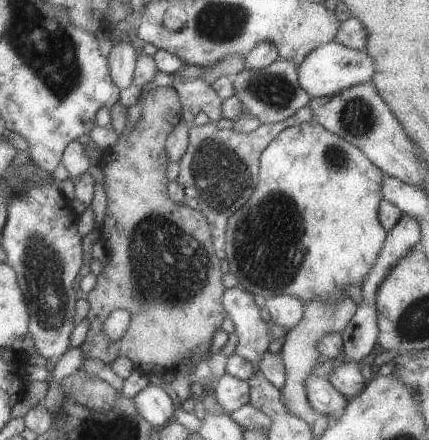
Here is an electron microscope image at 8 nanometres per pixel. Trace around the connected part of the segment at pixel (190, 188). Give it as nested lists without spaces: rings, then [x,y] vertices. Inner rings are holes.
[[[304,106],[284,121],[262,124],[247,134],[233,129],[216,129],[215,123],[210,120],[205,125],[189,126],[188,145],[178,162],[179,175],[175,181],[181,185],[185,196],[197,202],[197,210],[208,222],[212,245],[219,260],[225,259],[224,244],[229,217],[249,200],[256,187],[261,153],[283,129],[309,121],[312,121],[311,111]]]

